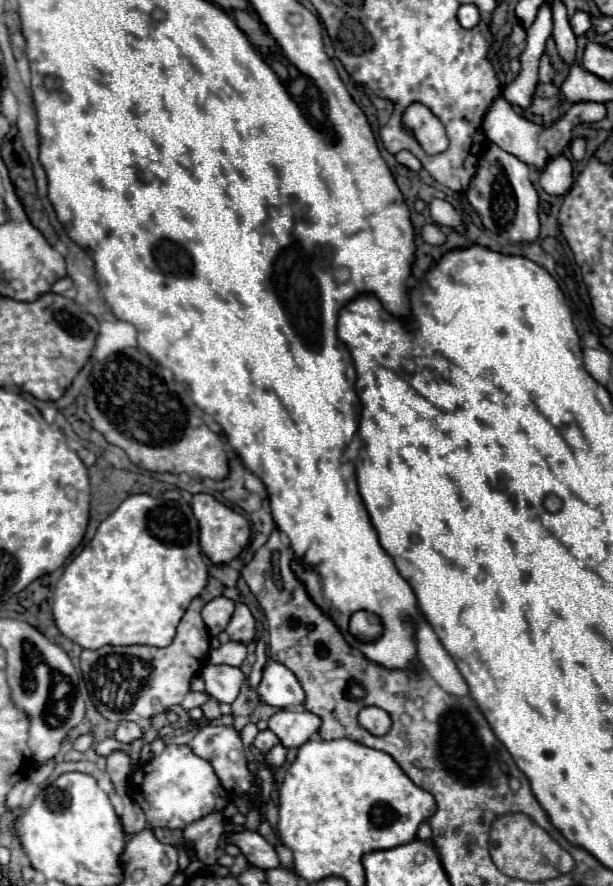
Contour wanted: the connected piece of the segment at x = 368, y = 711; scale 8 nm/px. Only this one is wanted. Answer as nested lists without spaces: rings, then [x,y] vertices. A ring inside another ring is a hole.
[[[366,706],[360,710],[358,714],[358,724],[368,730],[370,734],[374,736],[382,736],[390,730],[390,716],[382,710],[382,708],[376,708],[376,706]]]

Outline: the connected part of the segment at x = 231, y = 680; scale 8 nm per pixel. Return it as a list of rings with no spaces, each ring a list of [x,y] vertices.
[[[204,666],[202,678],[206,684],[206,692],[218,700],[232,704],[240,692],[240,686],[244,682],[244,674],[240,668],[234,666]]]

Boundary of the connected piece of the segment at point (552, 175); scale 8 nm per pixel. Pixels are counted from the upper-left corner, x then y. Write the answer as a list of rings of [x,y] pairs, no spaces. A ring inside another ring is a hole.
[[[556,154],[548,158],[544,170],[540,172],[540,186],[550,194],[566,194],[572,186],[572,162],[564,154]]]

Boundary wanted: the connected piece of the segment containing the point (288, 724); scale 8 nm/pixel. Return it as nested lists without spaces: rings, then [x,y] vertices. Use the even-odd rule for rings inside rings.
[[[280,710],[268,720],[268,728],[280,738],[286,748],[300,748],[320,728],[320,718],[312,712]]]

